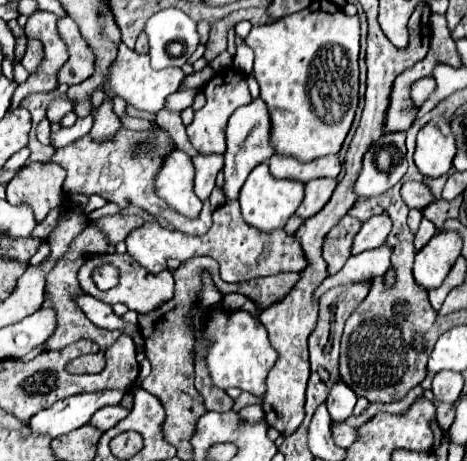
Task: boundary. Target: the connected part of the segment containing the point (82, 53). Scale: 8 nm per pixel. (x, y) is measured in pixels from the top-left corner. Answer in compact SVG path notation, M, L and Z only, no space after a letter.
M70 16L58 20L58 32L64 38L68 52L70 52L68 62L62 66L62 70L58 74L58 82L64 82L68 86L80 84L92 76L96 56L94 56L92 48L86 44L86 40L82 38L78 24Z

